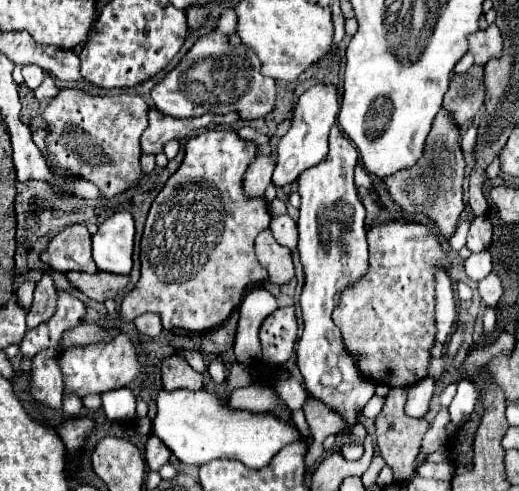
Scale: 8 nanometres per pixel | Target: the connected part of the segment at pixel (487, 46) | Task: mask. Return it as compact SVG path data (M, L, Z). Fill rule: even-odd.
M490 25L484 31L476 31L468 37L468 53L474 57L476 65L486 65L488 59L500 57L502 51L502 35L496 25Z

